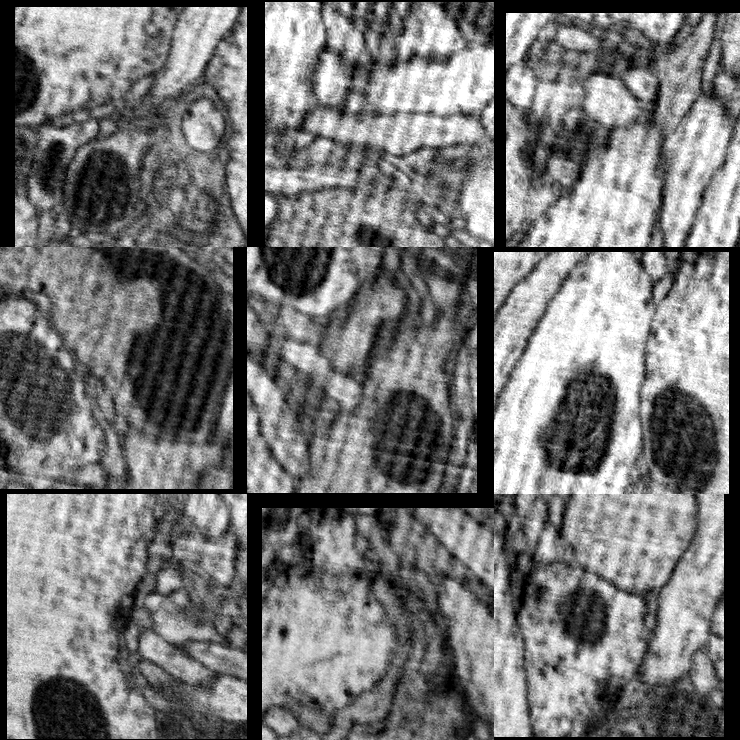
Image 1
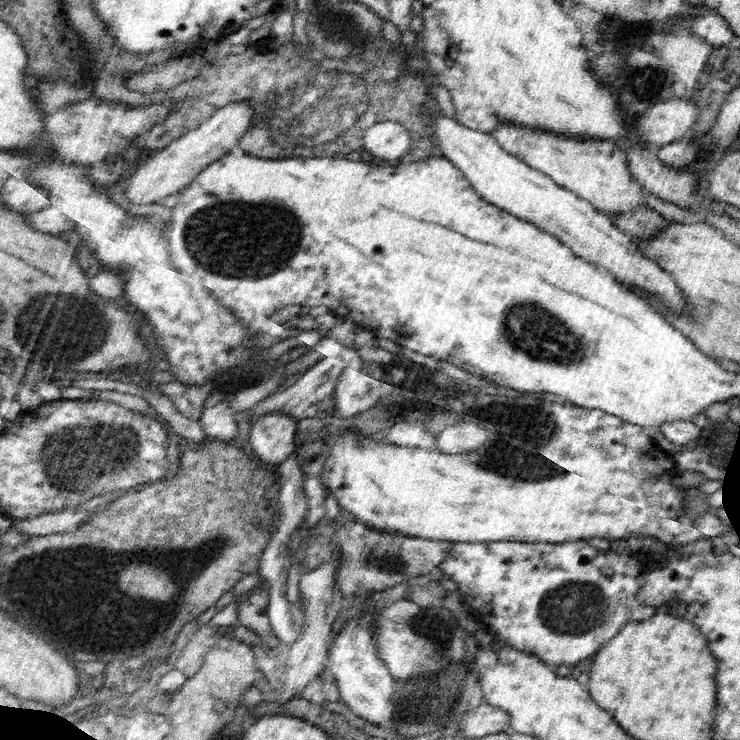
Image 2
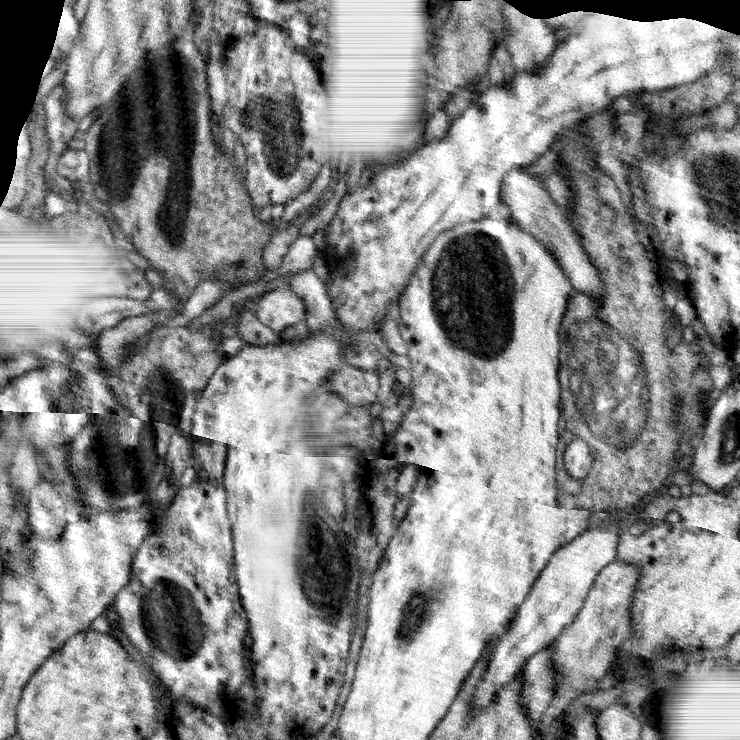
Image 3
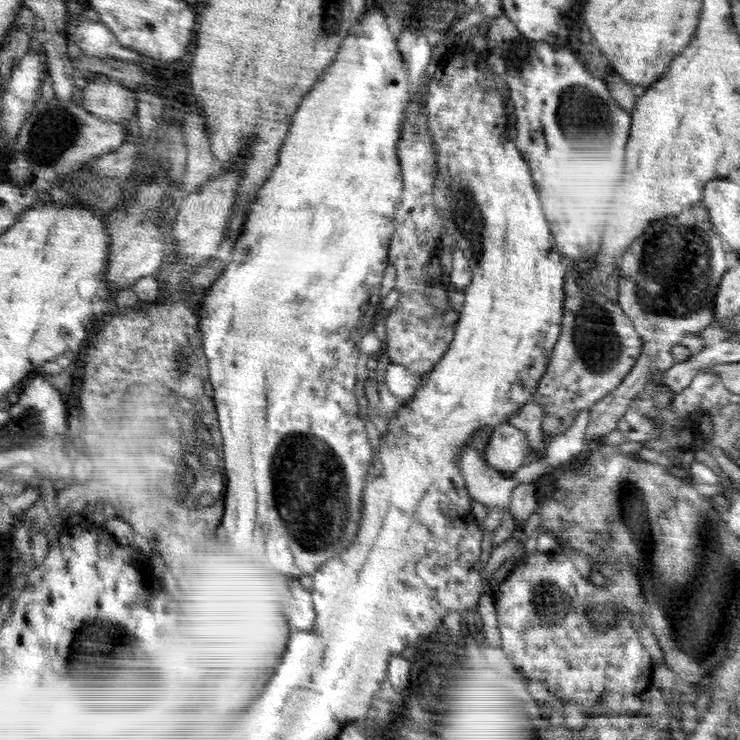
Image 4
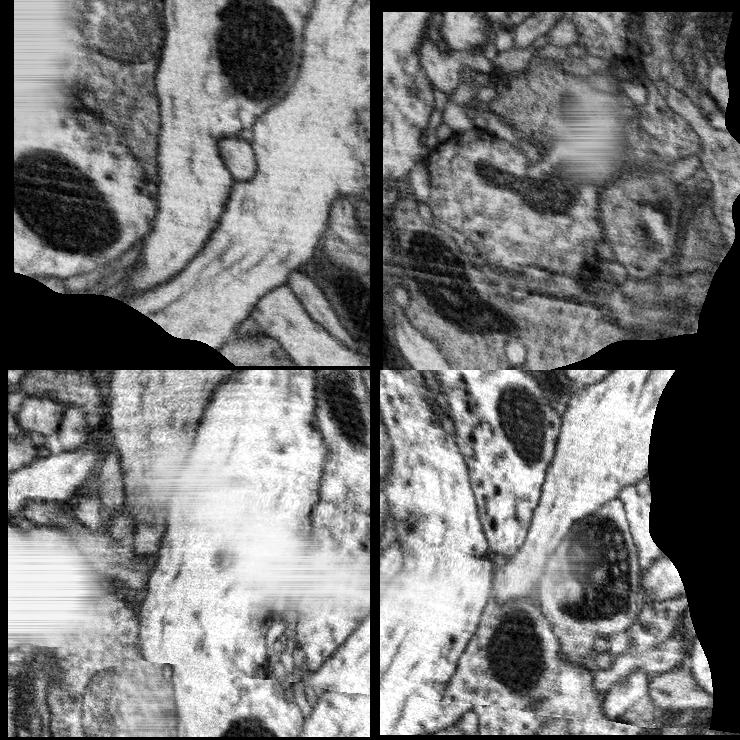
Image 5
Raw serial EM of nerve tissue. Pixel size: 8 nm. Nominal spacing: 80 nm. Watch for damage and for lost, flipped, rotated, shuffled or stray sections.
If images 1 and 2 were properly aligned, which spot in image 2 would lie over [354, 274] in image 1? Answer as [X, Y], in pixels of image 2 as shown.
[232, 308]

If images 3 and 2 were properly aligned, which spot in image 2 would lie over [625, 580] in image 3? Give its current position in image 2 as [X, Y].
[507, 122]

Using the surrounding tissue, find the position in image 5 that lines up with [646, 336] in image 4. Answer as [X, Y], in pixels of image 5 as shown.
[562, 638]

